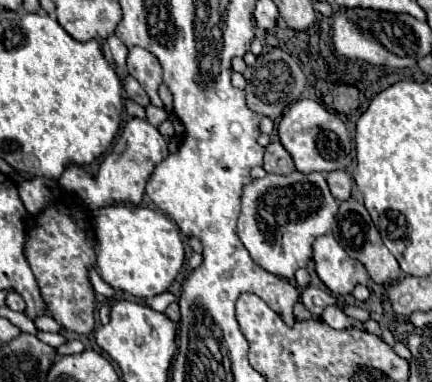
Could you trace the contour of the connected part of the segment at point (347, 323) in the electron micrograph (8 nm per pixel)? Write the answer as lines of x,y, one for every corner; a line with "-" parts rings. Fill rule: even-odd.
327,307
323,313
321,313
321,319
333,327
333,329
349,329
349,327
357,327
357,329
363,329
363,323
353,319
353,317
347,317
339,307

